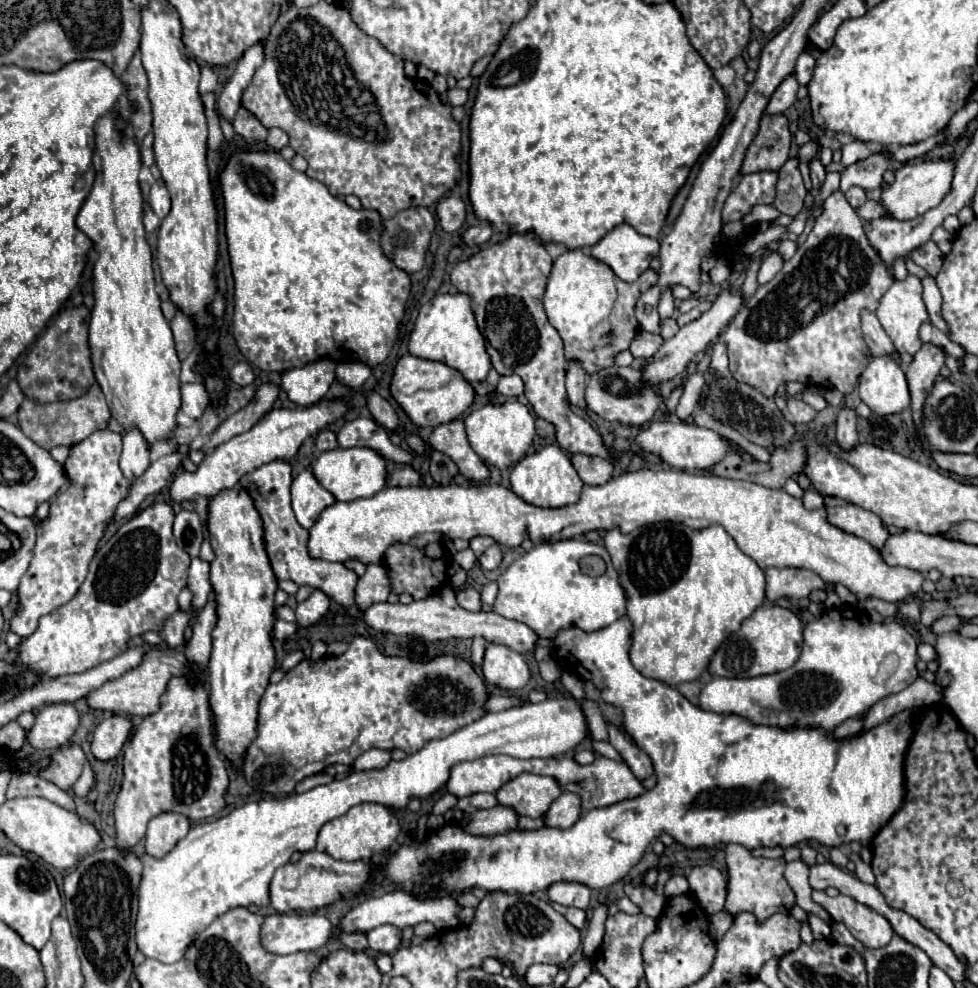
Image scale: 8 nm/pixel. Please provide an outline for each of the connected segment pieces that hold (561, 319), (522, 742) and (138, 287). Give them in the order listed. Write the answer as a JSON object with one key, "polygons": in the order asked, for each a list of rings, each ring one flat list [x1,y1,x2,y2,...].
{"polygons":[[[568,249,562,253,554,261,548,277,544,309,548,321,564,341,566,359,578,359,588,375,600,371,600,367,614,365,612,357,628,349,632,335,636,335,634,303,642,291,656,283,656,277,658,275,648,269,636,283,624,283,606,263,586,255,582,249]],[[576,697,526,703,498,713,490,711,444,739,432,739,406,759,390,761,384,769,354,771,306,793,246,803,226,817,192,825,190,833,162,859,148,853,140,855,144,871,138,887,138,917,134,925,138,951,162,963,176,963,184,957,192,939,218,915,252,903,266,907,268,885,274,871,288,863,294,851,312,851,320,827,344,815,354,805,380,803,400,811,408,807,410,799,424,801,440,791,448,783,450,769,456,763,498,753,518,759,566,755,574,751,588,733,584,703]],[[104,115,96,121,96,151,94,167,96,181,84,201,76,225,92,239,98,259,94,263,94,309,90,319,90,349,96,381,106,395,112,417,122,425,122,431,138,429,148,445,174,437,176,413,180,409,180,359,174,349,174,339,168,321,160,311,160,297,154,285,152,251,144,237,142,225,142,193,138,185,140,173,140,149,126,135,114,127,114,117]]]}

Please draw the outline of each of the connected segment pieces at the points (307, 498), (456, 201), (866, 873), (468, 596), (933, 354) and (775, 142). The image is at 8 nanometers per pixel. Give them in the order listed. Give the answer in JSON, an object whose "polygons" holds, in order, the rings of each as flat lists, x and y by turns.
{"polygons":[[[304,469,292,483,292,509,296,513,296,519,302,527,310,529,318,515,334,505,336,499,330,491,326,491,318,479,314,477,314,473,310,469]],[[460,197,440,199,438,205,436,205,436,215,440,219,442,229,448,231,448,233,454,233,466,221,466,203]],[[852,853,849,858,856,865,856,877,860,879,860,881,864,881,864,883,874,883,876,879,874,879,874,873,872,873,872,869,870,869,870,865,866,865,864,861,857,854]],[[466,587,466,589,460,589,456,593,456,599,460,603,460,607,468,609,468,611,478,611,482,607,482,601,480,601,480,593,472,587]],[[924,343,920,351,914,355,910,367,906,369,906,379,912,395,912,417,916,425,920,425,924,399,932,389,932,383,936,381,942,365,944,365,944,353,936,345]],[[764,115,758,135,748,147,742,173,780,169,784,165,784,141,788,141,788,119,784,115]]]}

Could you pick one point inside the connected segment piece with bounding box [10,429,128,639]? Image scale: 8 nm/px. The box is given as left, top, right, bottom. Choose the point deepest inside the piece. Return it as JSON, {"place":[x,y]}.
{"place":[66,541]}

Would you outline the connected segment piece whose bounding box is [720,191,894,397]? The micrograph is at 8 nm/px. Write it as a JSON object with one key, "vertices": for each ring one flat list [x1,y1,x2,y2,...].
{"vertices":[[834,191,824,201,822,215,816,219,804,245,798,247,796,255,784,263,770,283,756,289,746,307,734,317,728,331,720,337,728,343,732,377,742,383,752,383,752,387,766,397,774,397,778,385,790,381,826,389,834,387,848,395,868,363,864,357,866,343,860,335,860,309,868,307,876,311,876,303,892,283,894,277,878,259,878,253,870,247,864,235,864,221,850,207,844,193]]}

